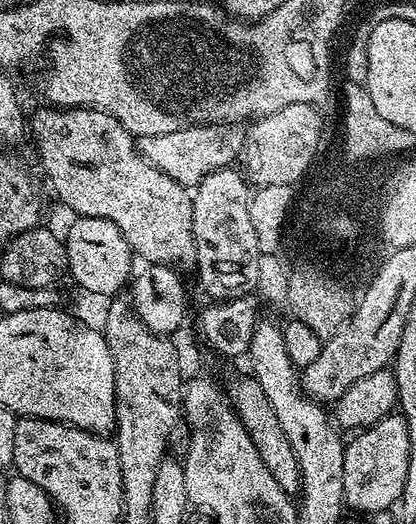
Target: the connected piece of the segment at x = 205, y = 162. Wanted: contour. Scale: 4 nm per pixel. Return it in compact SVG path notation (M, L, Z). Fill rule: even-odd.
M201 123L199 127L176 129L176 133L139 135L136 142L138 151L160 173L172 177L182 187L193 189L214 171L231 166L241 156L245 130L232 123ZM234 159L234 160L233 160Z

